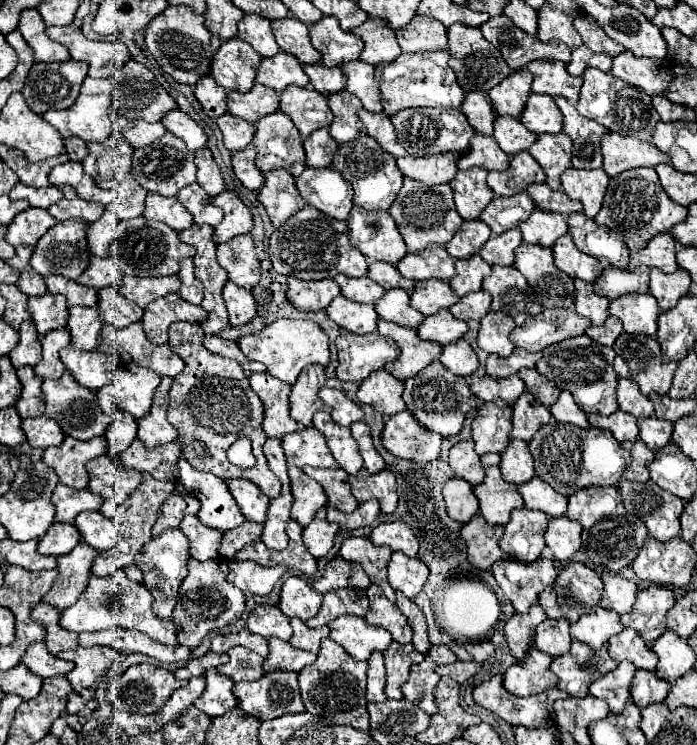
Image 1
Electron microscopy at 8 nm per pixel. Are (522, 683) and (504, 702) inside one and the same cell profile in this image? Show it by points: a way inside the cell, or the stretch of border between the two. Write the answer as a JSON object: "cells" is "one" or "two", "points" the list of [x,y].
{"cells":"two","points":[[503,674],[503,686],[507,692],[512,693],[516,697],[531,697],[538,693],[548,692],[556,687]]}

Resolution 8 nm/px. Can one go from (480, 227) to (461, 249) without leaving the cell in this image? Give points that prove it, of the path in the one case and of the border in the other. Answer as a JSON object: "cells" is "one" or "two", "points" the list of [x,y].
{"cells":"one","points":[[466,234]]}

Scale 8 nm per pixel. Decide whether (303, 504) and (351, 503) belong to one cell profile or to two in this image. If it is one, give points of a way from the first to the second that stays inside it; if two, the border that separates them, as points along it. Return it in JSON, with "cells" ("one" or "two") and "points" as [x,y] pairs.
{"cells":"two","points":[[302,470],[308,477],[311,477],[312,479],[314,479],[314,481],[317,481],[324,488],[324,493],[327,497],[327,506]]}

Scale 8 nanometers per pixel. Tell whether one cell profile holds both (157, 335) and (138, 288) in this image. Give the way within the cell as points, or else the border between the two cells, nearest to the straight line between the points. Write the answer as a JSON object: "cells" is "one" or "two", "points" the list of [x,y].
{"cells":"two","points":[[143,310],[150,303],[152,303],[152,301],[155,301],[156,299],[163,297],[164,295],[169,295],[170,293],[177,293]]}

